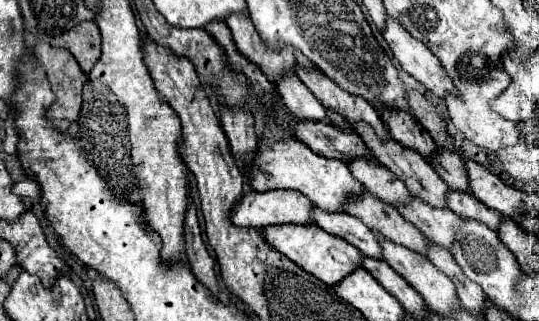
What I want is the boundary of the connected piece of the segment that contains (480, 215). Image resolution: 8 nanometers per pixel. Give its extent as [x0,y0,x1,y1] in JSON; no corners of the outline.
[448,191,500,231]

